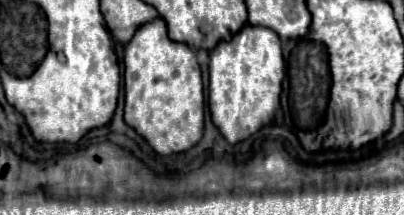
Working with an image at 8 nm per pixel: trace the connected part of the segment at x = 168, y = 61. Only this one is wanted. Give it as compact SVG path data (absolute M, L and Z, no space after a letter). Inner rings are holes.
M162 17L144 23L124 51L124 119L160 155L180 153L196 145L204 129L204 91L194 49L168 39Z

